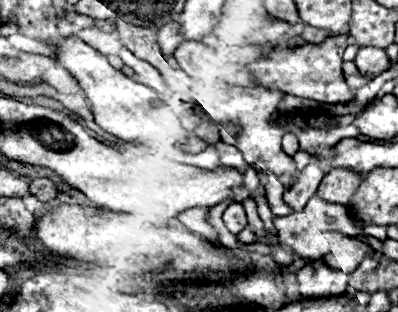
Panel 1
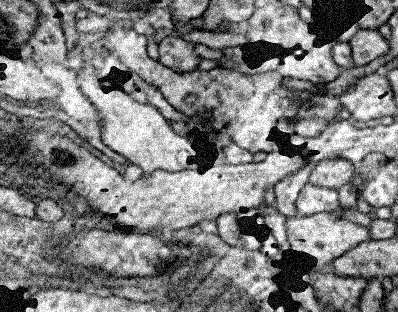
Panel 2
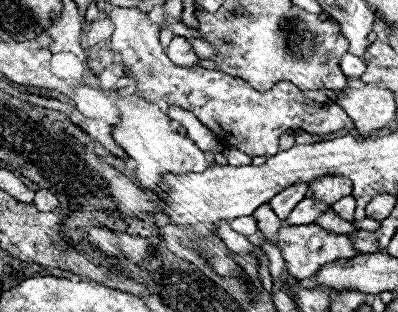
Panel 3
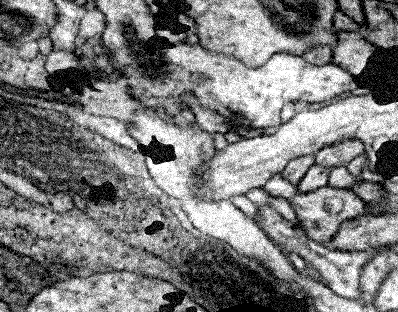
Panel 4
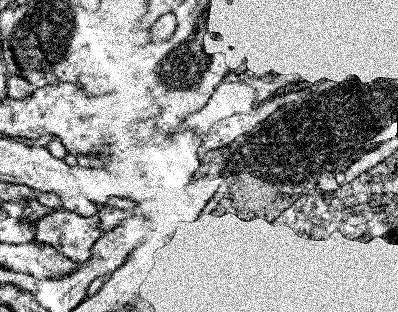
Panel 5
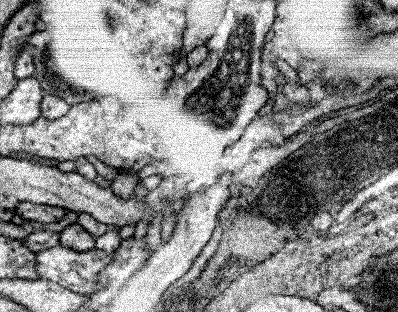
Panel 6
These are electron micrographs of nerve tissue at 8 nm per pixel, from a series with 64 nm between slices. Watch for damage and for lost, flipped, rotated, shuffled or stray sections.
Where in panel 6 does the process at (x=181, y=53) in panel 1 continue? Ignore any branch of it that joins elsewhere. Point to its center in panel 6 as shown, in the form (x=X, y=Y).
(x=198, y=57)

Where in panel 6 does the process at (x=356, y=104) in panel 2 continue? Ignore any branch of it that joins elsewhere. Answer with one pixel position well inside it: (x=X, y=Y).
(x=23, y=107)

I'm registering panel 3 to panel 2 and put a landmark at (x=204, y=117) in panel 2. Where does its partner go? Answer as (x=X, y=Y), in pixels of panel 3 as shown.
(x=210, y=117)

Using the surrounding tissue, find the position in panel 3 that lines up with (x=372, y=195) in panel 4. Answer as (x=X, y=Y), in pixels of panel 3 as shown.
(x=354, y=239)

